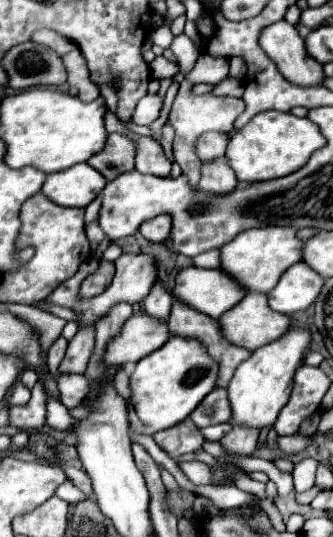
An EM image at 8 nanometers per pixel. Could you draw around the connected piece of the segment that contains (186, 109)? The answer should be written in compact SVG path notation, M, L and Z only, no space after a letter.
M182 81L178 95L172 103L172 109L168 113L168 123L174 129L174 157L176 163L182 169L182 175L188 177L188 183L192 189L198 187L200 181L200 167L202 161L196 155L196 141L200 139L202 133L208 131L218 131L218 133L230 133L234 119L244 111L244 101L242 99L234 99L234 97L216 97L212 93L208 95L194 95L192 93L192 83L190 81Z

